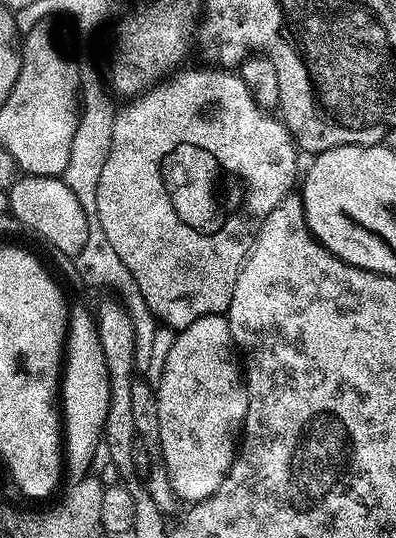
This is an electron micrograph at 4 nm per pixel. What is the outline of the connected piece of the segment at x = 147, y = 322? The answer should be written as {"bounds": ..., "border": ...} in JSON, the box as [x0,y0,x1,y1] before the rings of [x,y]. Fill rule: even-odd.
{"bounds":[62,82,158,377],"border":[[[85,82],[83,84],[80,120],[74,129],[74,141],[70,145],[70,161],[66,161],[66,169],[62,176],[70,193],[74,193],[74,197],[78,197],[78,205],[82,205],[82,213],[86,215],[88,222],[86,243],[74,256],[74,260],[85,284],[98,283],[106,287],[113,287],[120,293],[120,295],[118,294],[119,300],[127,308],[131,323],[134,325],[136,372],[139,376],[144,377],[151,362],[151,348],[158,320],[152,314],[150,305],[146,305],[146,297],[142,297],[130,269],[126,269],[126,265],[122,265],[122,257],[118,257],[118,253],[114,253],[114,248],[110,246],[110,241],[106,241],[106,233],[102,233],[102,225],[98,221],[98,177],[102,177],[106,157],[110,157],[110,145],[114,137],[114,121],[116,120],[114,107],[112,111],[111,101],[104,96],[105,84],[100,83]]]}

